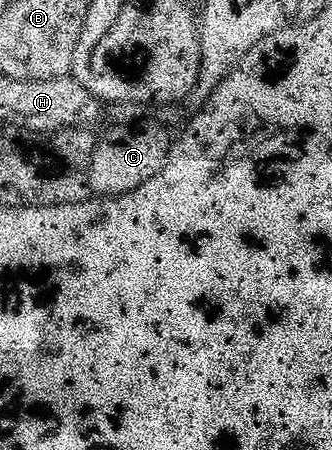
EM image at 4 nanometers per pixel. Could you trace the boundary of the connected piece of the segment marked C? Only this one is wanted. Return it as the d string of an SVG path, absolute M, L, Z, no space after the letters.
M142 120L131 126L113 126L110 134L98 141L95 156L91 156L89 161L90 191L97 196L122 194L131 192L131 188L139 188L143 180L151 180L151 176L155 176L169 158L171 134L165 130L168 129L156 120Z

